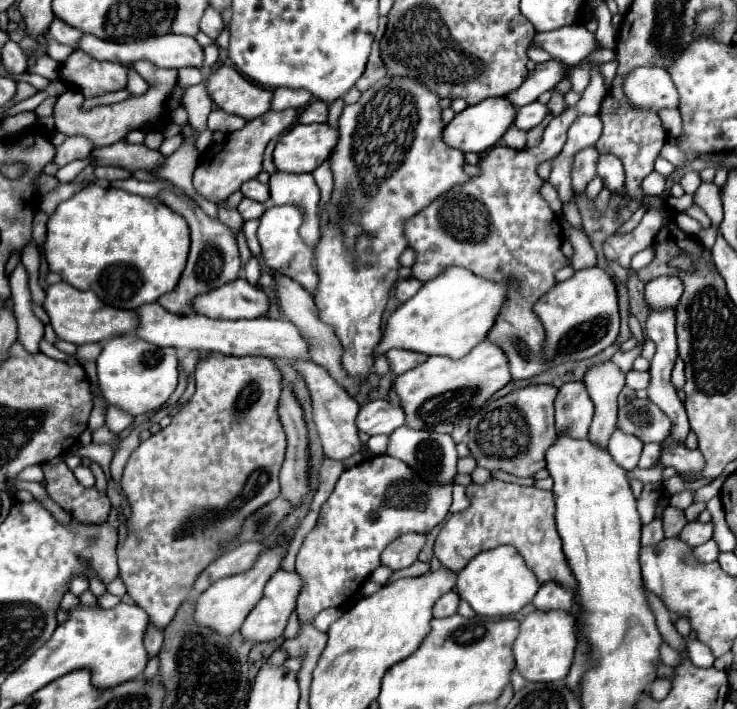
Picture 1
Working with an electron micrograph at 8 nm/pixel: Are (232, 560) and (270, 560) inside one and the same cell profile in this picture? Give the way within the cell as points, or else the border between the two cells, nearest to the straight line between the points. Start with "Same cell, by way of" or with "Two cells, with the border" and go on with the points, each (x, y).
Two cells, with the border (196, 595), (205, 592), (218, 580), (247, 572), (250, 568), (253, 568), (260, 554), (265, 552), (268, 547)

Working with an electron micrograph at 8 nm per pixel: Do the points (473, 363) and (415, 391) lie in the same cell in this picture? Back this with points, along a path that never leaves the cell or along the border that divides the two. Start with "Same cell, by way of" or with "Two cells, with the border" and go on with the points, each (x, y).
Same cell, by way of (444, 377)

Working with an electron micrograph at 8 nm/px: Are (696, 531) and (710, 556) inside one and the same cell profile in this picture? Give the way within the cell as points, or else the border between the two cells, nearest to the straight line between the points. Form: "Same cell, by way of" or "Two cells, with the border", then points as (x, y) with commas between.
Two cells, with the border (694, 548), (696, 548), (696, 546), (701, 546), (702, 544), (705, 544), (708, 540), (713, 539)

